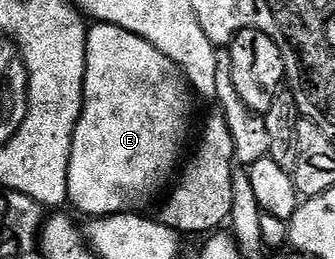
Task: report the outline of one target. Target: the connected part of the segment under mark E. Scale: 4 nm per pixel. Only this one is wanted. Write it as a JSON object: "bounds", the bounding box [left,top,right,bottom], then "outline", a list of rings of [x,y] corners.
{"bounds":[69,24,192,220],"outline":[[[113,24],[92,25],[87,31],[83,111],[75,129],[69,162],[70,205],[75,205],[83,214],[92,214],[90,217],[95,220],[108,214],[146,211],[146,206],[159,193],[162,195],[176,177],[179,153],[187,142],[187,129],[191,126],[191,98],[192,91],[178,64],[153,44]]]}

